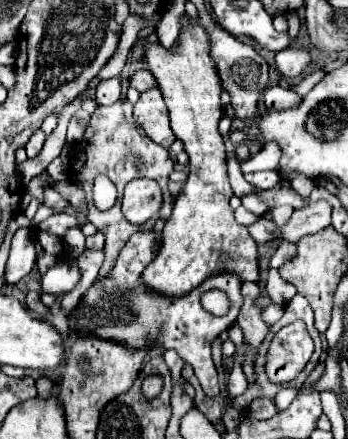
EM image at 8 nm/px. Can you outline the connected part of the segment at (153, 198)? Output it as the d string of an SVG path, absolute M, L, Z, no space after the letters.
M136 178L124 190L121 209L125 218L135 225L142 225L161 208L161 190L149 178Z

